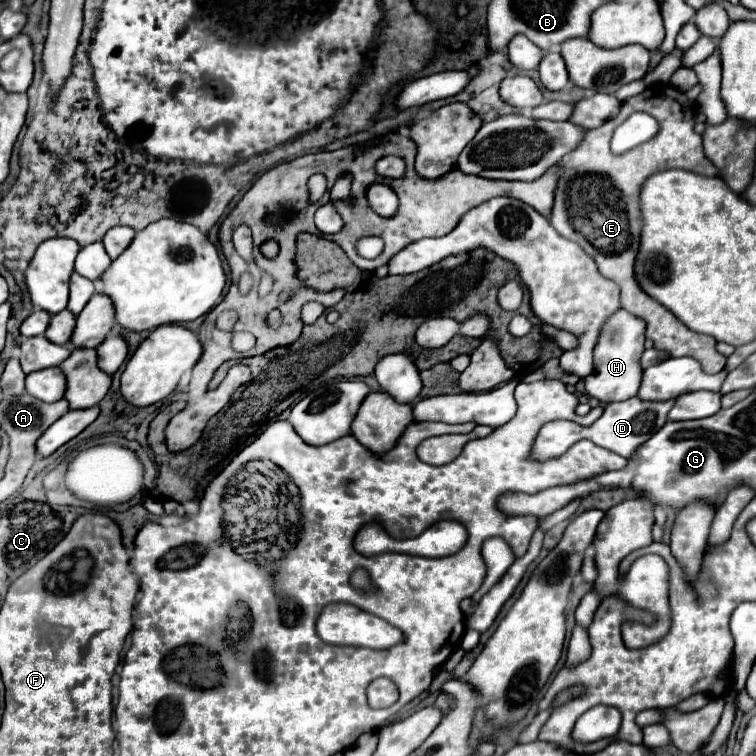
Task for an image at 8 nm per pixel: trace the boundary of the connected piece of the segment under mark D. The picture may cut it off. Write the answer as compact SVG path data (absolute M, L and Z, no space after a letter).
M632 397L620 403L608 403L604 407L602 417L596 419L594 425L582 427L582 439L590 439L596 445L606 447L628 459L642 443L648 441L650 435L654 435L668 421L668 411L672 409L672 405L674 405L674 399L658 403L658 401L642 401L640 397Z

